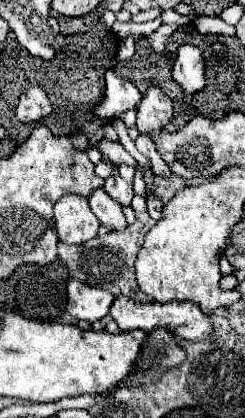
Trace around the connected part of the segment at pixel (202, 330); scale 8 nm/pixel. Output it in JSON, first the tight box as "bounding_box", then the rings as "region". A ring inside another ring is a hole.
{"bounding_box":[110,296,212,342],"region":[[[118,296],[110,308],[112,318],[118,322],[120,330],[134,330],[140,328],[144,332],[156,328],[156,326],[166,326],[170,332],[174,332],[176,336],[184,338],[184,340],[192,340],[192,342],[202,342],[208,340],[212,336],[212,320],[208,314],[204,314],[194,302],[136,302],[132,298],[126,296]]]}

